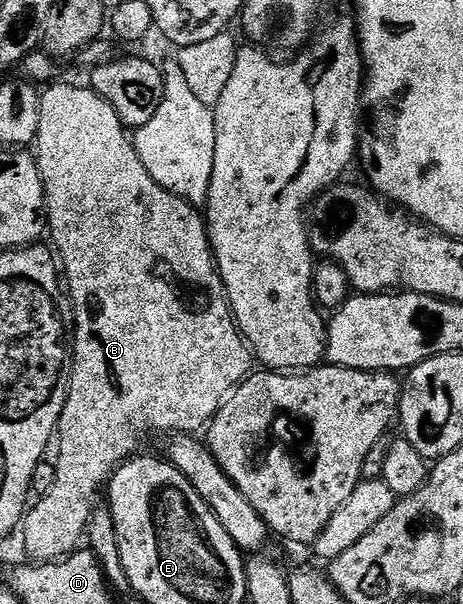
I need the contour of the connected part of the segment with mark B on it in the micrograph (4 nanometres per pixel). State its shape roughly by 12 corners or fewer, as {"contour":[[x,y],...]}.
{"contour":[[90,87],[37,160],[75,310],[32,562],[84,540],[155,433],[206,430],[253,354],[204,214]]}

